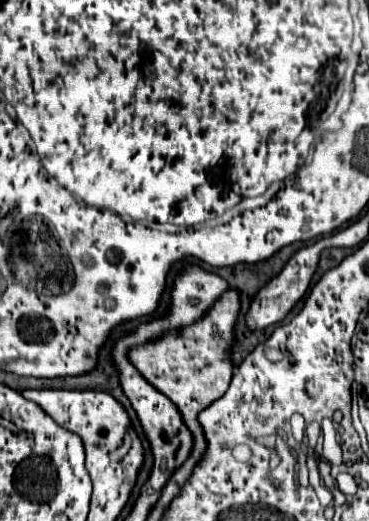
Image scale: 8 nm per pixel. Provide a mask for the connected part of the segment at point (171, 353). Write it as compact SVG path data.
M228 289L206 311L206 315L196 319L192 325L182 329L168 329L158 339L146 341L144 345L132 347L128 351L128 359L136 371L176 405L190 433L202 435L202 427L198 427L196 415L212 401L220 399L230 385L234 367L228 361L228 347L232 343L232 327L236 323L238 309L238 291Z

